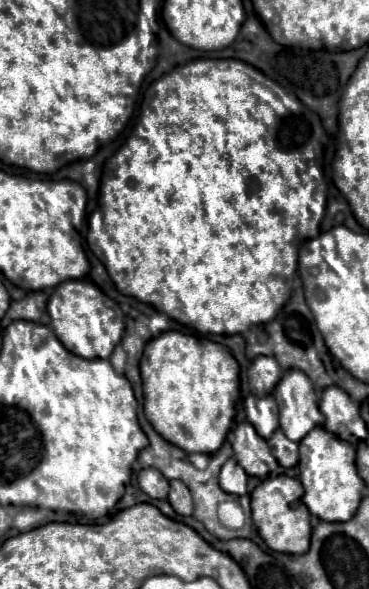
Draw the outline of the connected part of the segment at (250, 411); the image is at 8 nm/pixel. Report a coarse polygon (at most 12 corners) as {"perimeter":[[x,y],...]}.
{"perimeter":[[270,395],[244,401],[248,421],[268,439],[278,429],[278,407]]}

